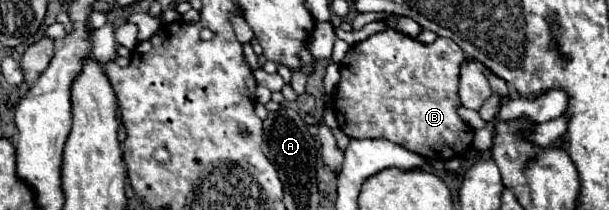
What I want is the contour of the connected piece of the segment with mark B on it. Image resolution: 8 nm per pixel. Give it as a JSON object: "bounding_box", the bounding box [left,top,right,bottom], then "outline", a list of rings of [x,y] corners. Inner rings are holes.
{"bounding_box":[334,30,474,160],"outline":[[[384,30],[368,40],[350,48],[340,62],[340,86],[334,92],[334,114],[342,132],[350,138],[386,138],[398,146],[418,152],[430,160],[462,158],[472,148],[474,130],[462,122],[456,108],[458,102],[458,78],[464,52],[446,38],[436,38],[432,44],[420,44],[418,40],[400,34],[398,30]]]}

